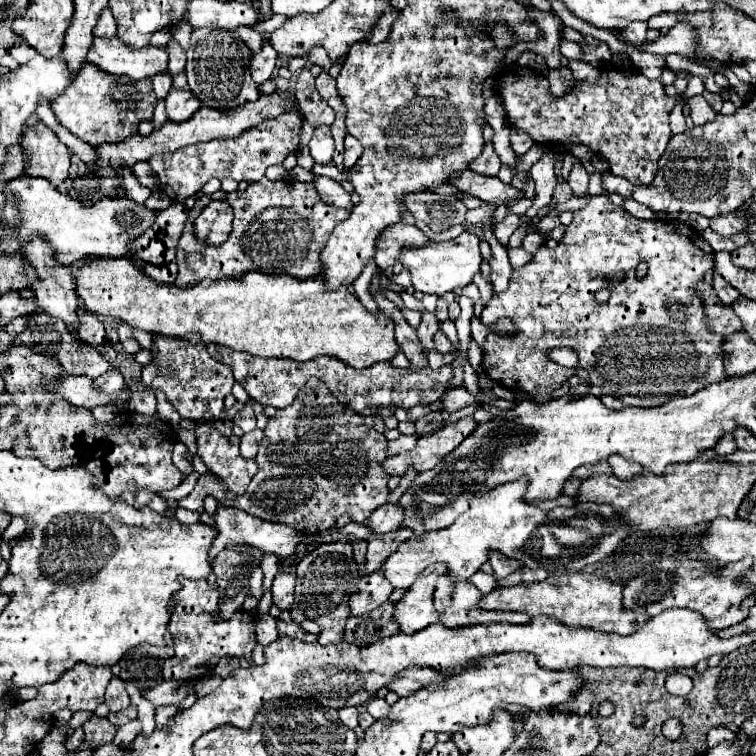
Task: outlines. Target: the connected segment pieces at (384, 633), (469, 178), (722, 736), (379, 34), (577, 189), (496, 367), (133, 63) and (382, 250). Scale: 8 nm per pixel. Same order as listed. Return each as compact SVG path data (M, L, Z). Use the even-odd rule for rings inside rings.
M387 601L377 607L377 611L369 611L369 615L357 615L357 619L351 615L345 625L345 641L353 645L369 645L397 635L399 627L393 619L393 605L393 601Z
M465 171L457 177L453 177L451 183L463 193L479 197L481 201L495 203L495 205L511 207L513 203L517 203L525 197L525 193L521 189L503 183L499 177L485 177L475 171Z
M713 727L707 734L707 744L712 748L723 741L734 743L735 738L736 735L731 730L724 727Z
M399 11L385 13L379 19L375 27L373 27L366 41L373 44L385 41L389 35L391 25L393 25L393 21L395 21L397 17L397 13L399 13Z
M575 165L571 175L569 175L569 181L571 185L571 191L573 191L573 197L583 197L587 193L587 185L589 185L589 175L587 171L581 167L581 165Z
M597 195L585 209L573 213L573 223L565 229L557 249L541 245L531 263L511 273L509 289L497 297L493 295L485 305L479 319L491 329L483 345L483 371L503 387L537 395L539 391L555 389L555 383L561 385L571 377L571 369L555 365L549 357L553 349L569 347L577 353L579 367L589 373L593 393L619 397L625 405L653 407L719 383L727 377L723 335L715 335L705 327L705 305L695 289L703 281L705 271L713 269L713 257L715 251L711 245L689 225L637 219L619 209L607 195ZM639 263L647 265L643 279L635 279ZM615 273L621 273L623 279L609 287L609 277ZM603 287L609 287L611 295L605 303L599 303L595 291ZM501 317L511 319L515 327L513 335L493 331L493 325Z
M95 37L87 53L87 61L111 75L129 75L131 79L145 79L167 73L167 47L129 47L119 37Z
M397 223L393 227L387 227L381 237L377 239L377 253L375 263L383 269L385 275L393 277L393 263L399 259L403 247L425 247L425 243L431 243L431 239L417 229L415 225Z

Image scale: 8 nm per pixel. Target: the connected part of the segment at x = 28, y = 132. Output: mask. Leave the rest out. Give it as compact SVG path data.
M37 123L35 127L25 127L21 145L27 159L25 175L43 177L51 185L67 179L71 153L47 125Z

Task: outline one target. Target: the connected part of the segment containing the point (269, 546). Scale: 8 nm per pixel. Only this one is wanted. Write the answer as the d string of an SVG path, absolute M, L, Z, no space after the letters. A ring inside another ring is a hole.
M219 505L215 515L213 515L213 521L215 521L215 527L219 531L219 537L215 539L215 543L209 550L209 562L212 564L215 557L220 551L225 549L225 545L229 543L245 543L245 545L253 545L257 549L263 549L263 551L269 551L269 553L275 553L279 555L281 559L293 555L295 547L303 541L303 537L299 535L297 529L293 527L287 527L287 525L279 525L279 523L269 523L269 521L263 521L263 519L257 519L241 509L233 509L233 507L225 507L225 505Z

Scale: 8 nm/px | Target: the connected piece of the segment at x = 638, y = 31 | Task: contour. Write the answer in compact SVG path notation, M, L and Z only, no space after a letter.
M643 21L629 23L629 27L625 27L625 37L631 43L643 43L647 37L647 23L643 23Z

